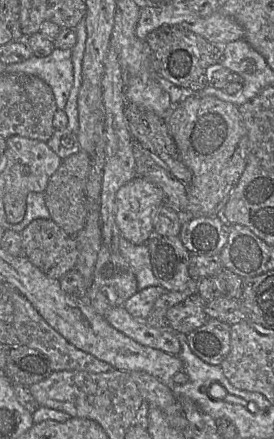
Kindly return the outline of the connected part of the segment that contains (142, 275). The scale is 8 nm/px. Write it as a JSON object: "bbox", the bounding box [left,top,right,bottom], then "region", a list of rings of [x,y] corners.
{"bbox":[119,234,160,291],"region":[[[120,234],[119,252],[134,270],[138,291],[150,286],[160,285],[152,271],[150,253],[146,244],[135,245]]]}

